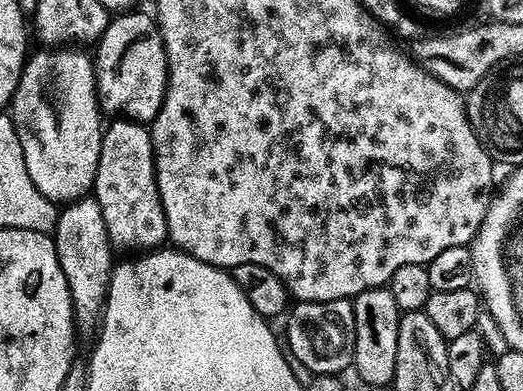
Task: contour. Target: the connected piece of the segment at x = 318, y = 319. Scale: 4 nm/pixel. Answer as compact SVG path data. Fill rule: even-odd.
M351 300L297 302L287 316L286 345L291 356L304 363L313 374L341 374L355 362L356 318Z

